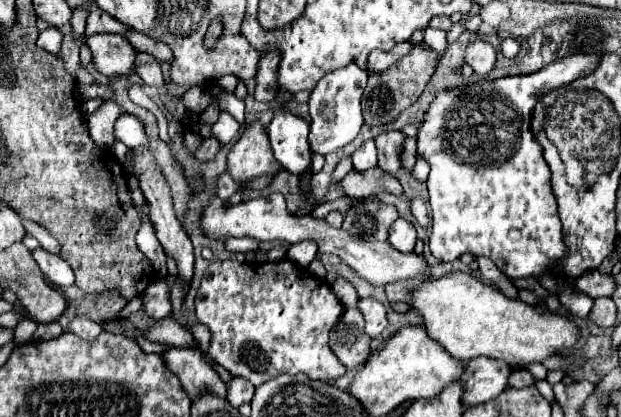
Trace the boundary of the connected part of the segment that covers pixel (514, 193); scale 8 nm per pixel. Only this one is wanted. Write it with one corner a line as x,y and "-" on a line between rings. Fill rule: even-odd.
602,54
564,56
532,74
468,82
436,94
416,134
416,158
424,158
430,164
428,192
432,234
428,246
438,260
452,262
464,252
472,252
476,256
490,258
508,278
526,278
532,274
540,276
542,272
552,272
558,260
568,254
556,200
550,188
550,168
542,158
542,148
530,132
530,118
538,96
566,86
580,76
588,76
600,66
600,60

